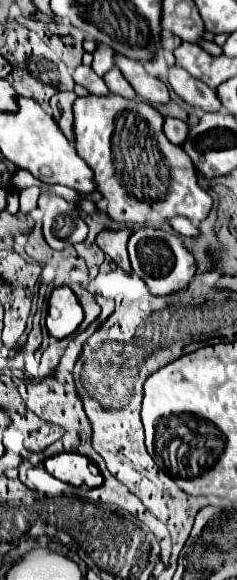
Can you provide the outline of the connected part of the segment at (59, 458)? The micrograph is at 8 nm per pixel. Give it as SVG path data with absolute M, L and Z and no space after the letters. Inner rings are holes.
M79 453L53 455L45 461L45 469L55 479L75 487L99 487L103 483L103 475L97 465Z

